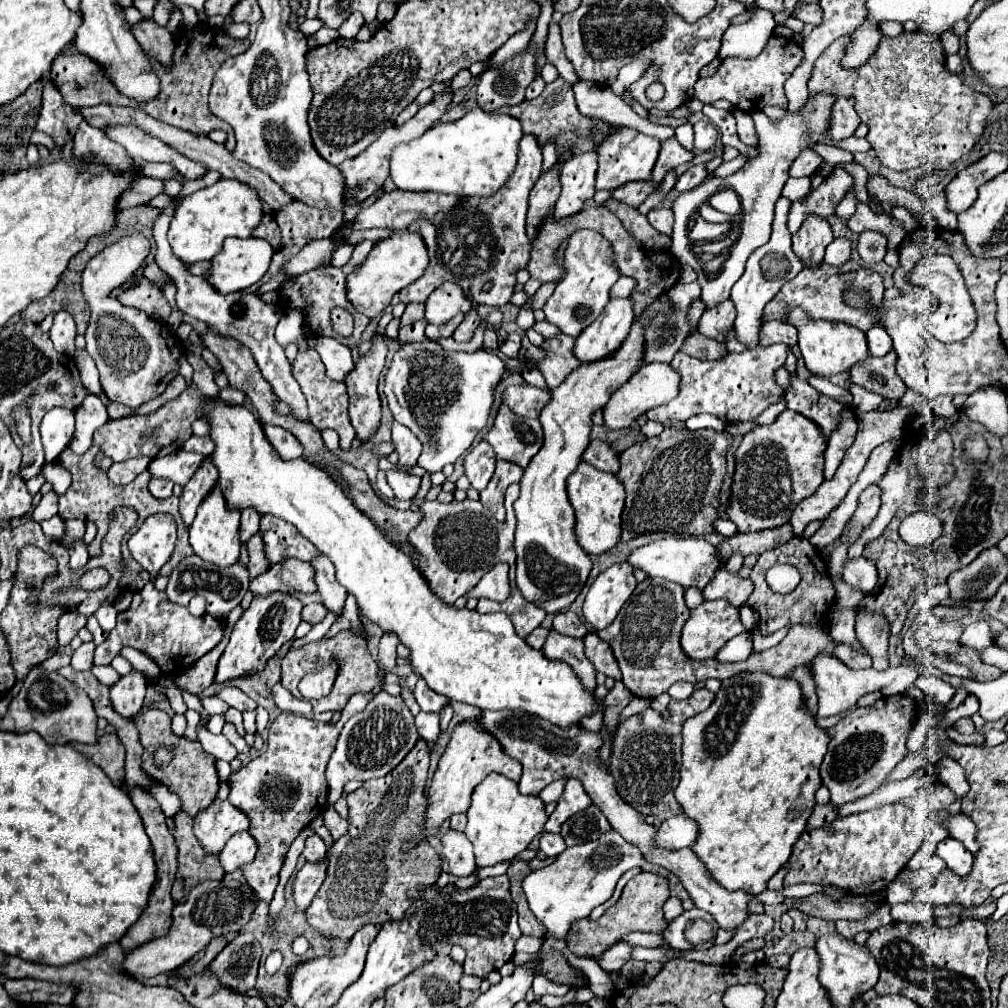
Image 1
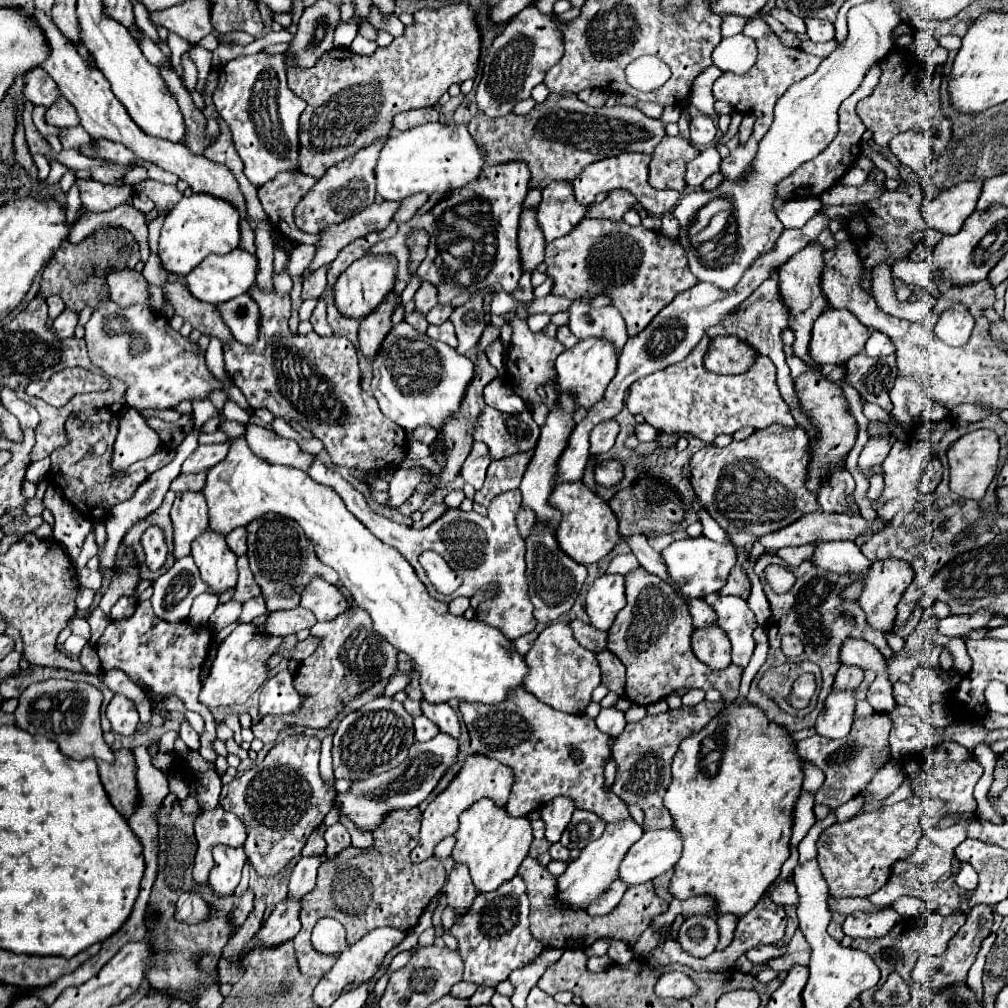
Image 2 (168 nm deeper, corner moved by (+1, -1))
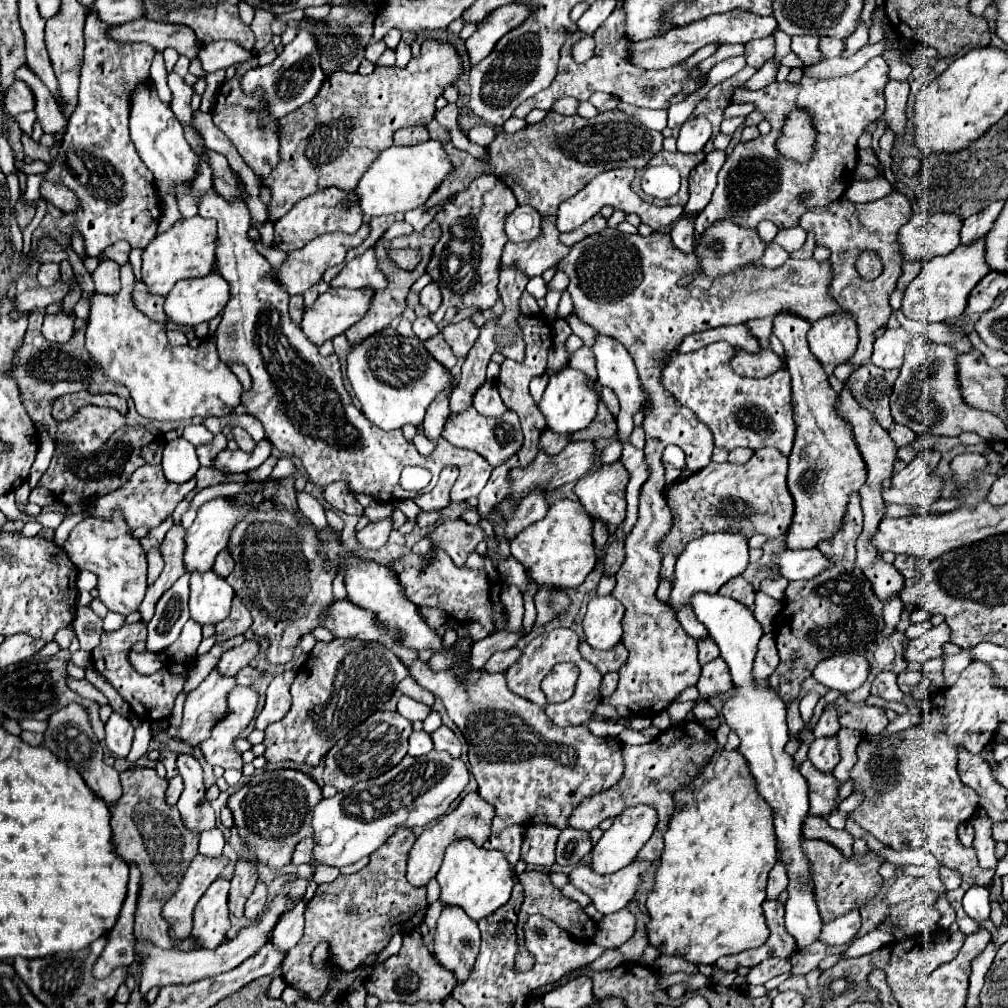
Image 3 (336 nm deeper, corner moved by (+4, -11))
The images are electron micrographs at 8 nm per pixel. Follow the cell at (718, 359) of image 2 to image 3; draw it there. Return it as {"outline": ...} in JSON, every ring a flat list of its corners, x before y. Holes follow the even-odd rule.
{"outline":[[737,348,735,356,731,358,731,368,739,376,763,378,763,376,777,372,781,368,781,360,777,360,777,354,771,348,761,350,757,354,749,354,749,352]]}

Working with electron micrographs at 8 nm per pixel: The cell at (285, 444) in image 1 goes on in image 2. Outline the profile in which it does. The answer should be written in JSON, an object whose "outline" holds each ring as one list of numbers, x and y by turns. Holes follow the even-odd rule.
{"outline":[[254,422,246,424,246,444,254,454,270,464,284,464,294,466,308,472,310,462,314,460,312,454,300,452,300,446,294,440,284,440,276,436,272,430,266,430]]}

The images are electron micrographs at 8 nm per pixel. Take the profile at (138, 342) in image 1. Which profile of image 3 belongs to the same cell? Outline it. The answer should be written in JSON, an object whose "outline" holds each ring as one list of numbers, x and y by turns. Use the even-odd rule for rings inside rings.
{"outline":[[129,262,120,266,120,280,124,282,119,296,95,292,89,298,91,312,85,330,85,348,103,376,127,386,137,412,149,420,165,422,229,414,239,404,243,386,229,366,219,360,215,342,203,340,199,348,191,348,189,344,171,346,163,324,147,320,133,304,135,276]]}

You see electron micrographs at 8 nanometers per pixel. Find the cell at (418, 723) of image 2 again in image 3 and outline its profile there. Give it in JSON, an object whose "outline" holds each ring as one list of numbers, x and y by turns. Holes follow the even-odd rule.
{"outline":[[423,730,411,732,411,736,409,736,409,756,423,756,431,750,433,750,433,742,431,742,431,736,427,732,423,732]]}

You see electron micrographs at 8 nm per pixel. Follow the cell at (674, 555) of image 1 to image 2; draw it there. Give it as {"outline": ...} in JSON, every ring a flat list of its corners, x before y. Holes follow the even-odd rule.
{"outline":[[706,536,686,538,670,544,662,550,662,558,668,566,670,576,680,584,682,592,690,598,704,598,710,592,718,592,736,564,736,544,732,540,718,544]]}

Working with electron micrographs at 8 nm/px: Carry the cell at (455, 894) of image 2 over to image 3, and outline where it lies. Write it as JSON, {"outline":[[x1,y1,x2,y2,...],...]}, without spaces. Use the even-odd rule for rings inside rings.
{"outline":[[447,906,437,920,435,932,435,958,449,968,459,982,463,982,479,952,479,928,463,908]]}

